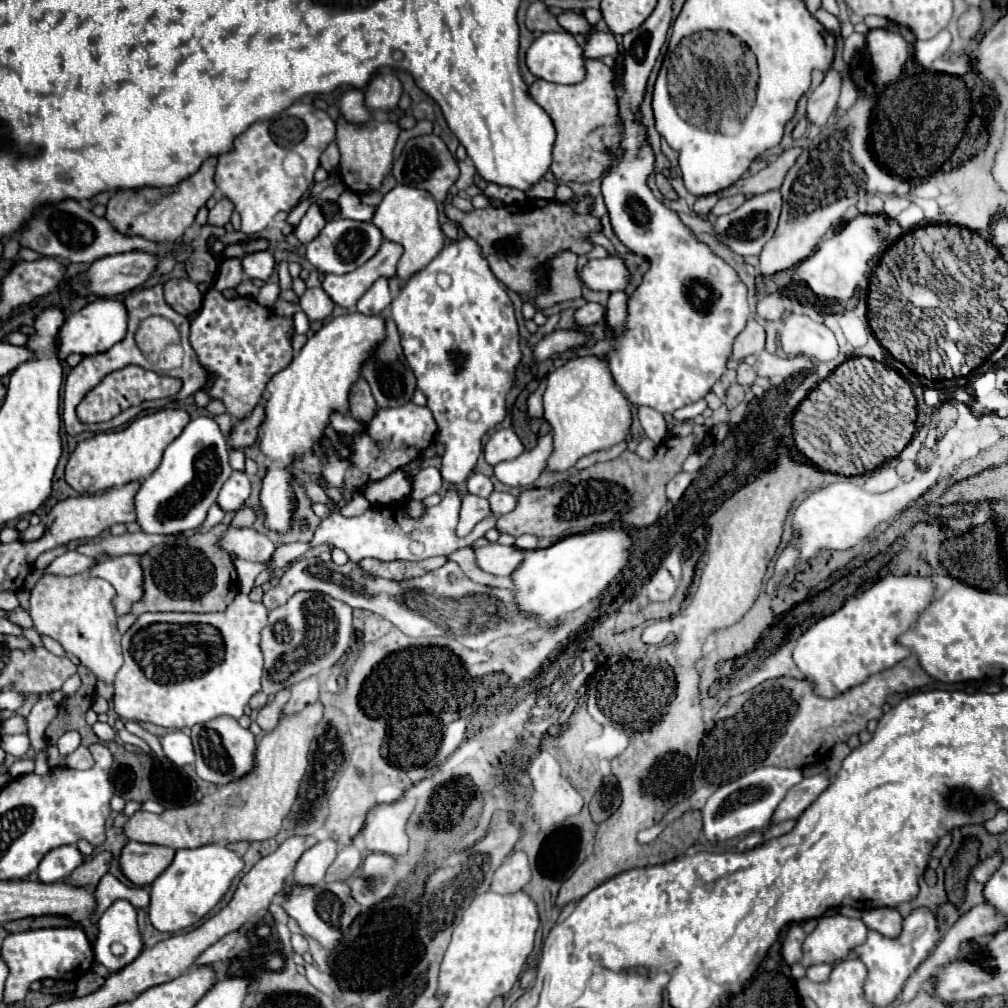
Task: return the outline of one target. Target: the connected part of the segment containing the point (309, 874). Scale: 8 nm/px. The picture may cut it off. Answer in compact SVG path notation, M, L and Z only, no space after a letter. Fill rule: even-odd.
M333 837L323 839L315 843L311 849L307 849L295 865L295 883L305 883L305 885L321 883L327 873L327 867L335 861L337 851L339 843Z

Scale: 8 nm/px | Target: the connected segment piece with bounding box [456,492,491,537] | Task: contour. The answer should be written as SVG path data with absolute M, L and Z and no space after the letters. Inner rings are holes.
M466 492L462 498L459 522L456 527L456 533L459 537L464 537L469 534L475 523L479 523L481 519L489 517L491 509L487 499Z

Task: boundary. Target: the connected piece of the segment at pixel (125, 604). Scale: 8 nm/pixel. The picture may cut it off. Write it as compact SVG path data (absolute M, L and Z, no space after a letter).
M121 555L121 557L101 557L97 565L89 571L93 577L107 579L115 591L115 611L125 615L131 611L131 603L141 599L141 565L137 563L139 555Z

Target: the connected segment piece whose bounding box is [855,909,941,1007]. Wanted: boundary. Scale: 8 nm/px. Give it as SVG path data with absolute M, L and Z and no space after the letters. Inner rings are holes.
M929 909L913 911L903 921L903 933L899 939L887 939L877 931L869 931L867 941L861 947L855 947L855 953L869 969L869 977L865 983L865 997L873 1003L873 1007L889 1007L897 999L907 977L919 967L919 963L929 955L929 951L935 949L939 937L941 933L937 915L929 913Z

